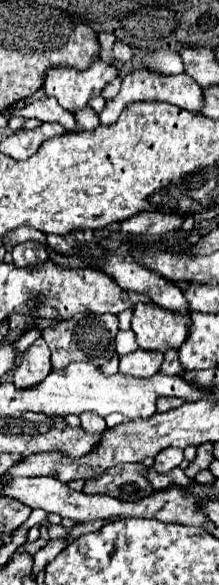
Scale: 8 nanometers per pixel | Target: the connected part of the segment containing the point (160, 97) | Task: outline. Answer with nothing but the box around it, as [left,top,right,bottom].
[99,69,203,125]

